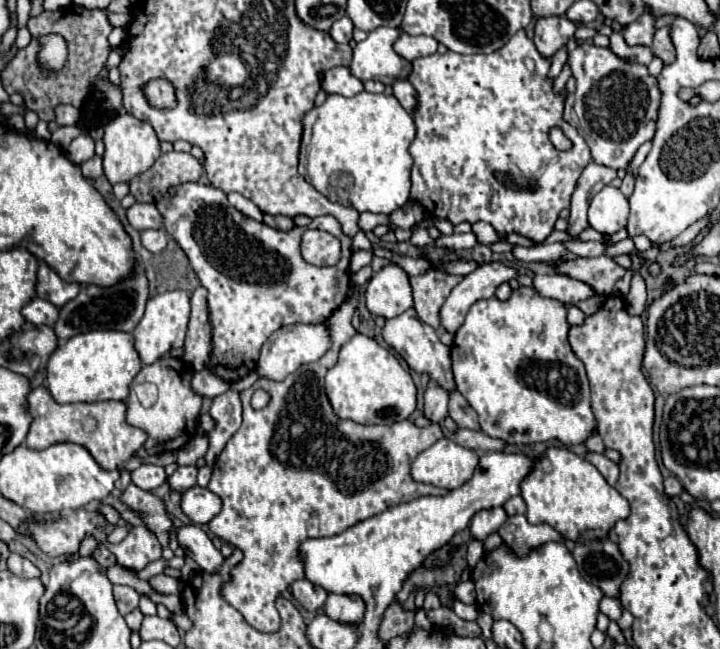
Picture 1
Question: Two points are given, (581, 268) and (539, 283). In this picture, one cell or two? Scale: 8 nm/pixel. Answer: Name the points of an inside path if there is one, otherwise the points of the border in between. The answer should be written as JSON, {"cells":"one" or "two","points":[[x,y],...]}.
{"cells":"two","points":[[558,274],[567,275],[568,277],[575,279],[576,281],[582,281],[583,284],[589,285],[592,288],[592,291],[594,291],[595,296]]}

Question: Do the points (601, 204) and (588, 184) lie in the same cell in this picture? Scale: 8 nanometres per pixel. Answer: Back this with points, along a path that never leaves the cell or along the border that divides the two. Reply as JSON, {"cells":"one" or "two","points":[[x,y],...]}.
{"cells":"two","points":[[589,226],[587,212],[590,201],[592,201],[596,193],[599,193],[604,187],[606,187],[606,185],[611,184]]}

